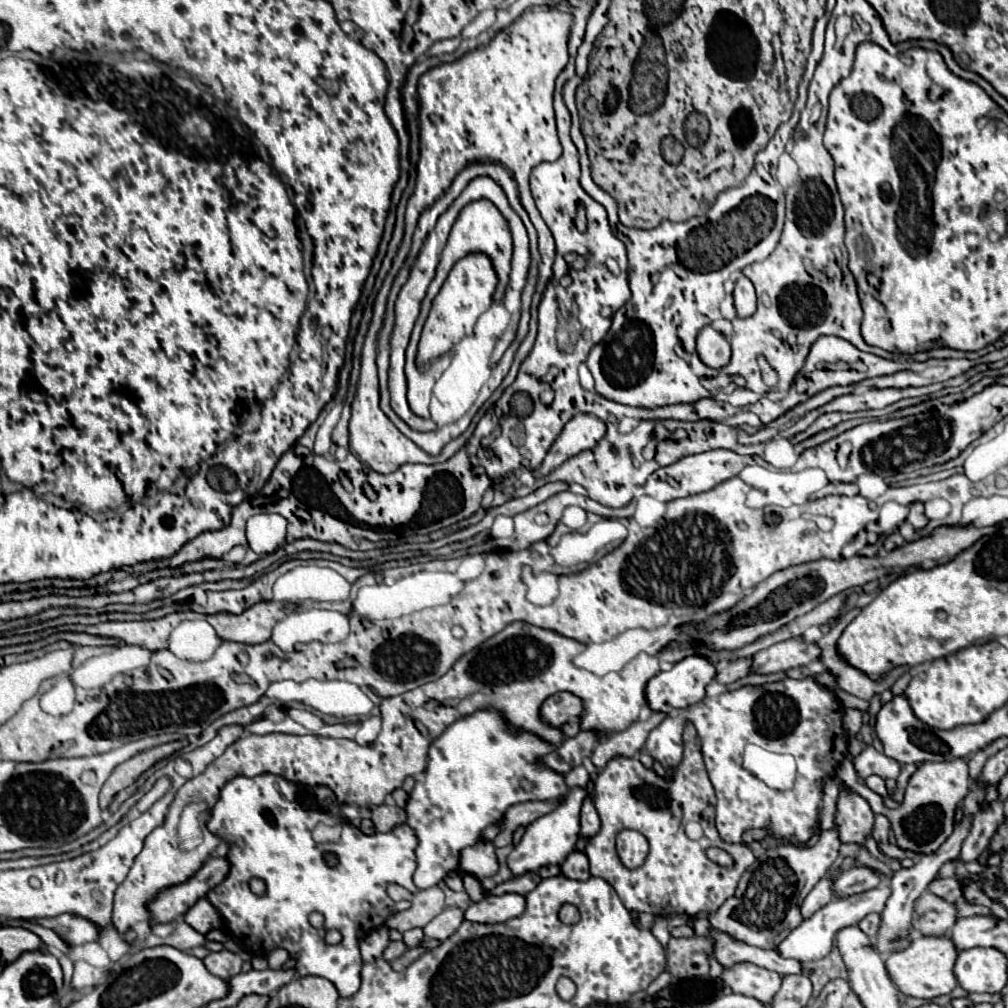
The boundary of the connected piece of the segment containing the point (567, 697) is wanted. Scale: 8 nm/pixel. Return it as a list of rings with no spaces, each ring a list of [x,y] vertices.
[[[557,692],[549,696],[541,706],[541,716],[553,726],[563,726],[571,718],[581,716],[581,712],[583,704],[571,692]]]

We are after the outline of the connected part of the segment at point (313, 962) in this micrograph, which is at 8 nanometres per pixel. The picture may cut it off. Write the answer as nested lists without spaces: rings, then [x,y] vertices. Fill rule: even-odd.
[[[261,774],[255,778],[237,776],[229,780],[219,802],[211,808],[211,818],[207,828],[231,842],[231,852],[227,854],[231,862],[231,874],[215,886],[207,898],[225,918],[231,938],[253,954],[267,954],[275,946],[283,946],[297,956],[299,974],[321,976],[335,984],[341,996],[353,996],[361,986],[361,954],[359,942],[365,934],[385,924],[385,920],[401,910],[407,910],[411,902],[393,902],[385,886],[389,882],[401,884],[409,892],[417,892],[413,884],[415,872],[415,846],[417,836],[407,826],[401,824],[391,832],[377,832],[365,836],[359,828],[349,828],[343,824],[341,842],[319,844],[313,840],[313,820],[309,820],[305,798],[315,800],[317,794],[331,794],[327,788],[299,786],[287,782],[281,776]],[[285,798],[293,798],[295,804],[287,804]],[[323,852],[335,852],[339,864],[329,868],[323,860]],[[249,878],[263,878],[267,882],[267,894],[255,896],[249,890]],[[319,910],[325,914],[325,928],[317,930],[309,924],[309,912]],[[327,930],[337,930],[343,942],[331,946],[325,942]]]

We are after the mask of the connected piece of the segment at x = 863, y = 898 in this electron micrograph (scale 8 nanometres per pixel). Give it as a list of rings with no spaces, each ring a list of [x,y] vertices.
[[[883,884],[883,886],[877,886],[869,892],[861,892],[857,896],[847,896],[845,900],[831,900],[825,908],[817,910],[809,920],[803,920],[803,924],[799,928],[795,928],[779,946],[777,946],[777,952],[785,958],[795,958],[795,960],[819,960],[823,956],[829,954],[831,946],[833,946],[833,938],[837,934],[839,928],[845,928],[845,926],[851,926],[851,924],[857,924],[861,918],[865,918],[867,914],[871,912],[883,912],[885,904],[887,904],[887,898],[889,898],[889,892],[891,892],[891,886]]]

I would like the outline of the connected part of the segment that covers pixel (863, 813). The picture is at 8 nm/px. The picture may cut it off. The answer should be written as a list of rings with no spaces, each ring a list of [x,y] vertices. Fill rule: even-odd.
[[[843,786],[837,798],[835,824],[839,840],[843,844],[865,846],[865,840],[871,836],[873,830],[873,810],[863,796]]]

